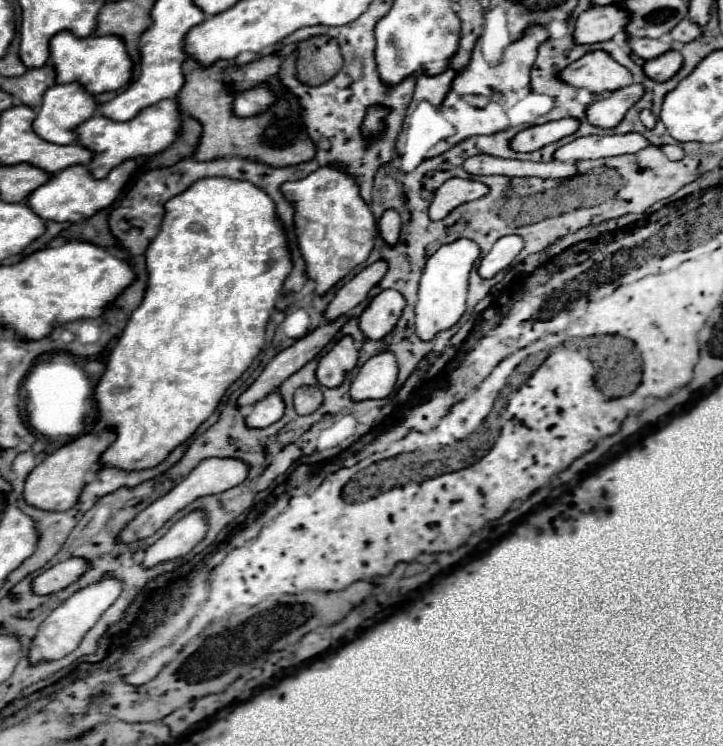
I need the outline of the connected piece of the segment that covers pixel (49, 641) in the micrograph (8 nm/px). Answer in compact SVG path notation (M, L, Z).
M104 578L98 584L92 584L76 594L72 594L62 606L58 606L38 628L38 634L34 636L34 640L30 642L30 650L28 650L28 660L30 666L42 664L42 662L52 662L52 660L60 660L66 654L70 654L72 650L76 650L76 646L80 644L80 640L84 638L84 634L98 622L98 618L102 616L102 612L108 608L108 604L112 604L118 596L120 596L120 582L112 580L112 578Z

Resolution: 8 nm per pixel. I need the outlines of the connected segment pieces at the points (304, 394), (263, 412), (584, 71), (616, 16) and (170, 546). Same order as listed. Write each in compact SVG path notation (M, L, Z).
M302 386L294 392L294 410L298 414L312 414L324 402L324 396L318 386Z
M274 390L266 398L258 400L252 406L252 410L246 412L246 424L254 426L254 428L266 428L266 426L270 426L282 418L284 408L286 408L284 398L280 396L278 390Z
M594 50L584 54L580 60L572 62L568 68L560 72L560 78L566 84L576 88L586 88L590 92L614 92L624 86L630 86L632 72L618 64L608 52Z
M592 6L582 12L576 22L574 40L578 44L606 42L618 32L624 32L626 24L632 20L630 10L620 6Z
M192 512L184 516L156 544L146 550L144 568L154 568L158 564L182 558L204 538L206 530L208 526L204 520L204 512Z

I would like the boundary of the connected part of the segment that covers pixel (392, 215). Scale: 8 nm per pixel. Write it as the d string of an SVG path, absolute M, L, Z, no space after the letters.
M386 210L384 216L378 222L380 234L388 244L396 244L398 242L398 234L400 234L400 216L394 210Z

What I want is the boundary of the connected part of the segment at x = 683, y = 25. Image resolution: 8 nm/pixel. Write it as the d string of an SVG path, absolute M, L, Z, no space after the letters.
M684 18L684 20L670 32L670 38L672 38L674 42L688 44L688 42L696 40L700 34L702 34L702 28L700 28L698 24L694 24L690 18Z

